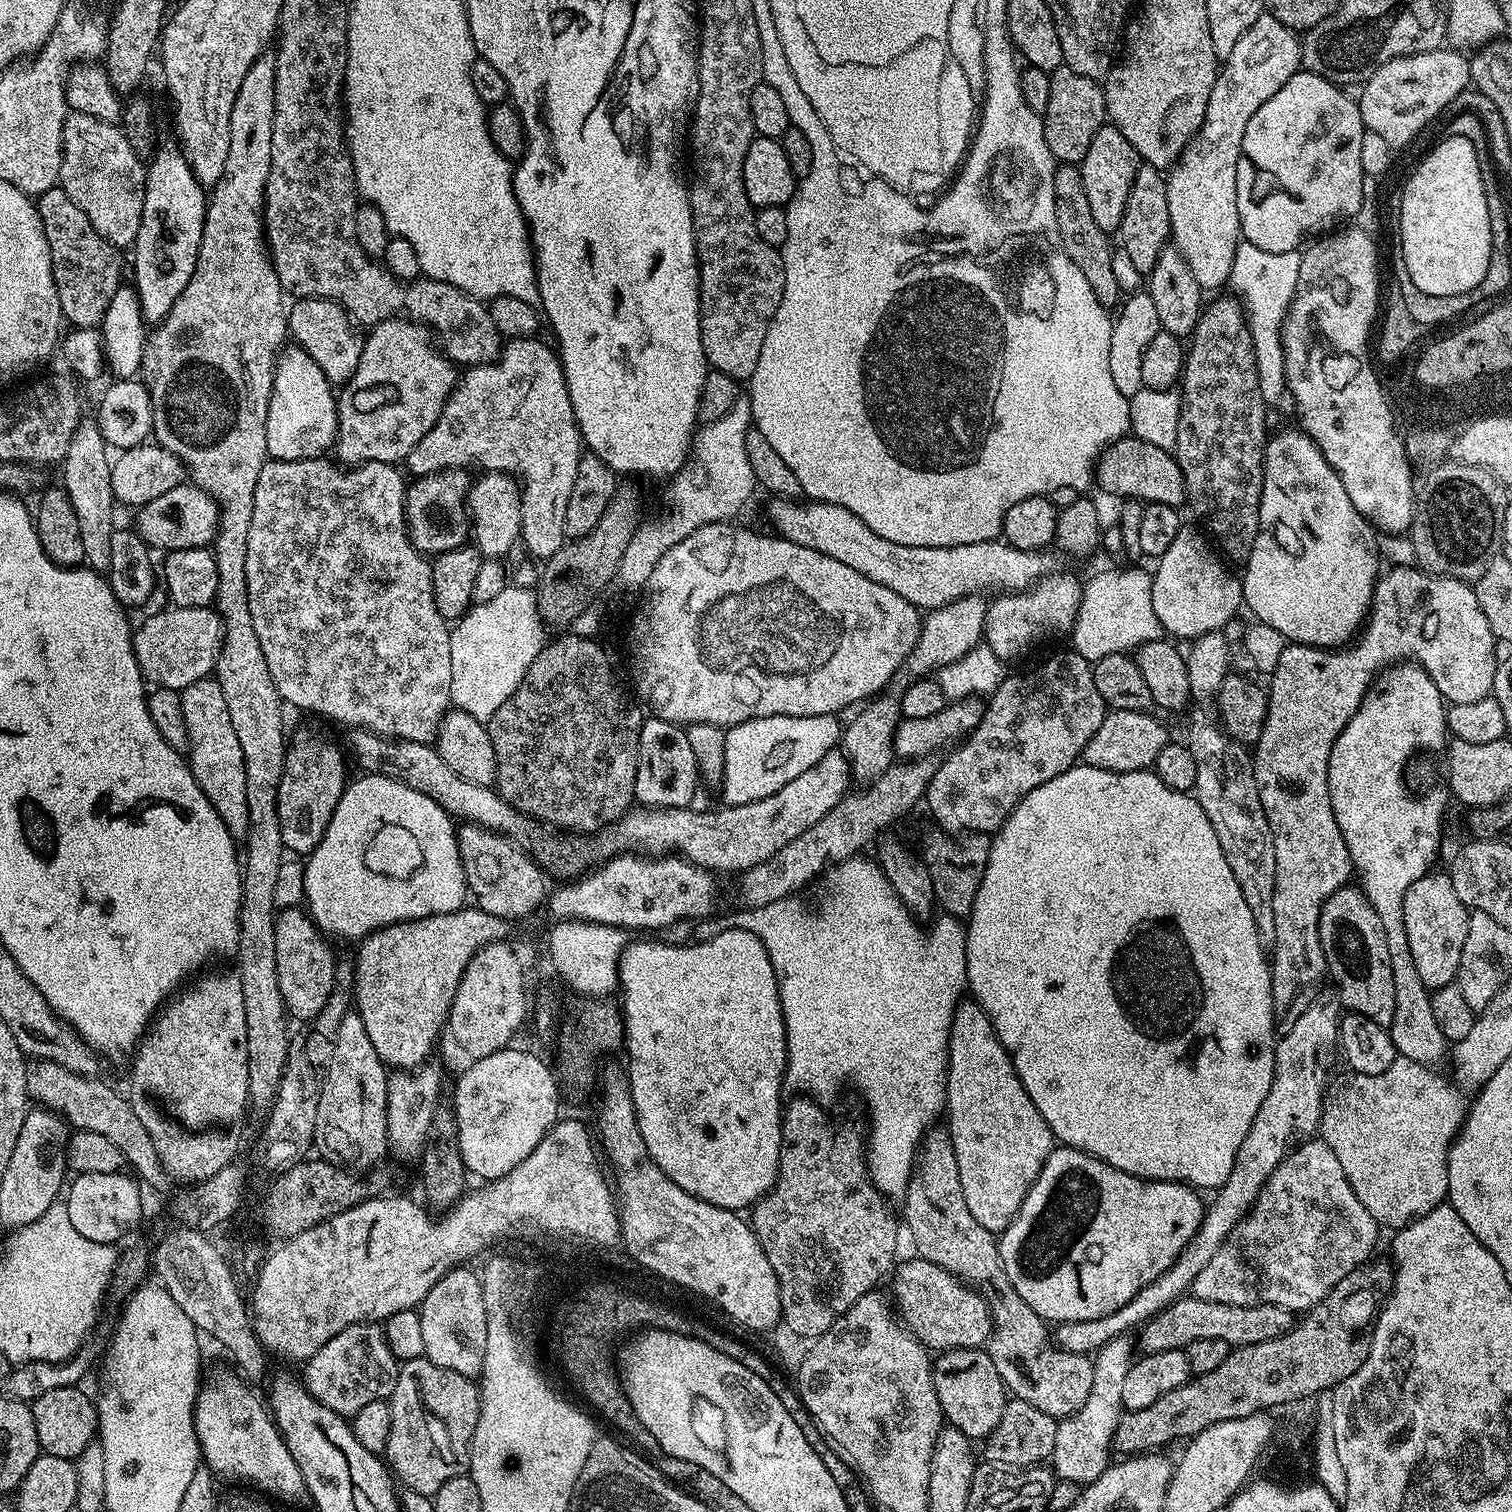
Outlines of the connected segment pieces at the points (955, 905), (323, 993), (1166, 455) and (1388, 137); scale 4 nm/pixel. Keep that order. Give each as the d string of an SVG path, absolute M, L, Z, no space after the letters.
M943 830L924 836L922 859L934 886L936 903L947 915L966 918L972 912L972 903L978 894L986 862L990 858L991 839L984 834L949 834Z
M281 907L274 926L274 950L276 951L278 989L284 999L289 1017L296 1016L301 1022L312 1020L323 1012L336 988L337 957L327 944L325 933L316 927L303 907Z
M1131 434L1115 440L1100 453L1100 459L1094 465L1094 480L1097 485L1101 484L1106 491L1113 492L1119 498L1165 504L1175 509L1181 507L1180 503L1185 503L1188 495L1175 455L1158 446L1150 446L1150 442Z
M1448 46L1413 56L1396 56L1364 81L1359 89L1358 103L1365 129L1379 134L1392 149L1400 150L1447 104L1455 105L1458 94L1466 91L1471 78L1469 57L1463 51Z

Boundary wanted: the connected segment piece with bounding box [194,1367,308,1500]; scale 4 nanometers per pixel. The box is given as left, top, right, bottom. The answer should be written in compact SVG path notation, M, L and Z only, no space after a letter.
M231 1367L216 1368L203 1377L196 1395L196 1441L200 1444L203 1463L217 1477L241 1480L261 1488L269 1497L300 1500L308 1496L308 1487L298 1470L298 1462L290 1454L286 1442L280 1437L275 1420L266 1414L266 1404L256 1397L251 1387Z

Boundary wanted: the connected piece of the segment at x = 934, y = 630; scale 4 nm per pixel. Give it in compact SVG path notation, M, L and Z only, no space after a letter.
M983 595L964 596L960 600L950 602L941 608L931 609L923 617L920 633L918 634L918 642L914 646L914 650L907 658L906 672L909 672L909 677L924 678L929 674L935 673L942 667L948 664L957 662L958 659L966 655L966 653L981 643L984 635L984 621L987 618L989 601Z

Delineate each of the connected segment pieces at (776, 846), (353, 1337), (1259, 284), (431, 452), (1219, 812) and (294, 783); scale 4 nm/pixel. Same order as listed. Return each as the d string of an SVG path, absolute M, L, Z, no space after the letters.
M367 730L353 733L352 752L365 773L401 780L406 786L426 794L426 798L438 802L438 806L442 806L457 821L477 824L480 828L508 837L541 868L556 876L564 876L567 872L587 873L593 866L617 854L647 854L655 858L675 852L713 874L739 874L758 866L758 862L766 862L766 858L778 854L786 842L794 842L798 834L822 822L822 818L826 818L826 814L830 814L830 810L834 810L834 806L838 806L838 802L850 792L848 758L843 751L833 750L810 766L810 770L798 774L794 782L786 782L782 790L761 800L724 806L721 812L692 812L691 807L636 806L607 830L593 836L577 835L573 844L559 844L557 833L551 827L510 807L495 787L478 786L478 782L466 782L462 774L454 774L454 770L442 762L432 744L394 740Z
M376 1322L346 1326L346 1330L334 1334L334 1338L330 1338L330 1342L326 1342L326 1346L318 1350L318 1354L314 1354L307 1360L303 1368L302 1379L305 1390L318 1402L322 1402L322 1406L326 1406L331 1412L336 1412L345 1418L355 1416L358 1410L362 1410L362 1406L370 1402L388 1400L400 1373L400 1364L390 1350L388 1339L384 1336L384 1329Z
M1241 242L1234 254L1232 273L1228 275L1228 284L1244 305L1248 318L1248 329L1252 335L1252 345L1256 355L1256 372L1260 376L1260 389L1264 402L1269 406L1280 404L1286 400L1288 379L1284 365L1284 319L1288 308L1292 305L1294 290L1298 286L1298 270L1300 269L1299 251L1271 252L1258 250L1258 246Z
M512 338L503 345L500 359L495 364L478 364L467 369L459 377L456 389L448 399L448 405L438 422L410 450L406 467L413 477L433 476L445 470L464 470L467 464L481 464L481 469L496 470L500 464L500 424L569 424L575 425L576 415L570 402L568 383L559 355L552 352L540 338Z
M1221 631L1207 632L1191 641L1187 649L1188 673L1192 700L1205 710L1198 710L1192 716L1192 725L1188 728L1186 743L1198 762L1198 778L1194 795L1202 806L1214 834L1218 834L1218 846L1226 854L1226 866L1234 874L1234 879L1250 906L1250 914L1256 919L1256 929L1261 944L1268 946L1275 938L1274 928L1274 834L1270 834L1270 822L1262 810L1262 798L1252 769L1252 758L1249 749L1228 735L1220 727L1216 710L1216 695L1224 679L1230 674L1228 663L1232 656L1228 653L1230 643Z
M300 732L291 737L282 770L282 786L278 786L278 822L282 826L282 842L289 853L311 852L326 834L326 826L350 783L344 752L324 736L307 736Z

